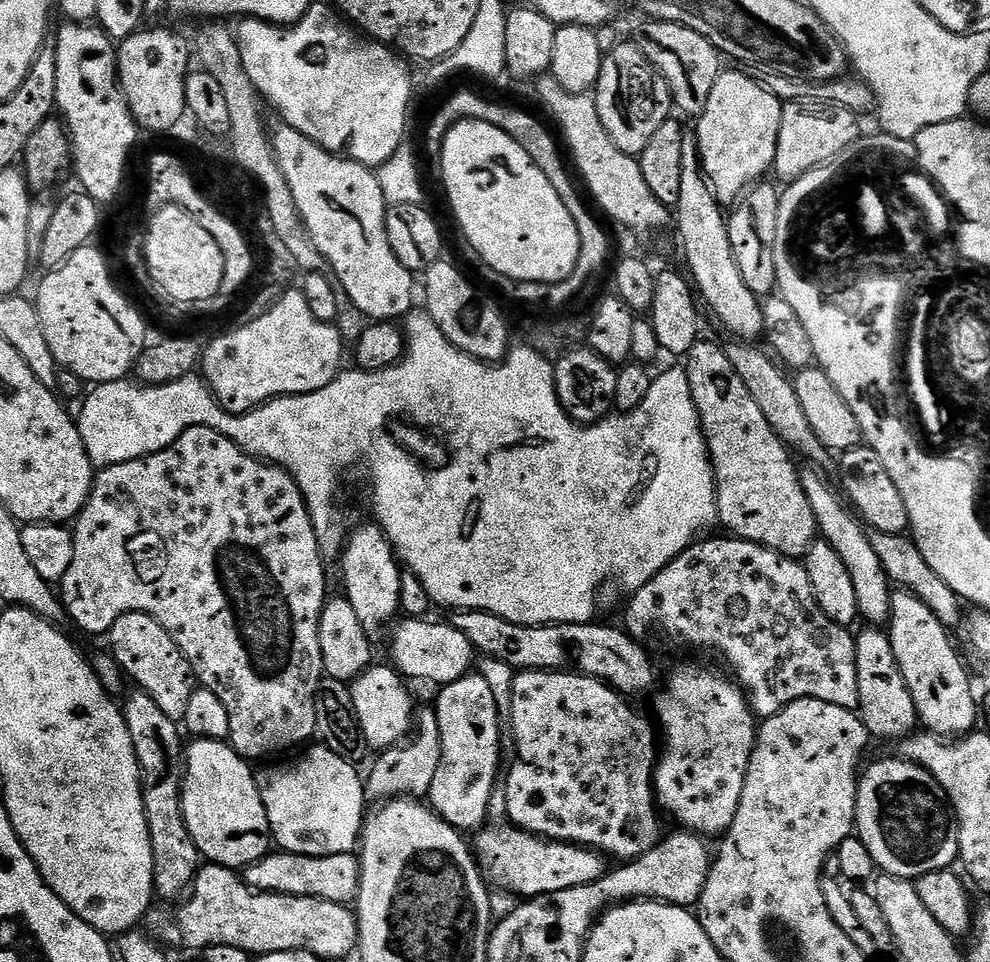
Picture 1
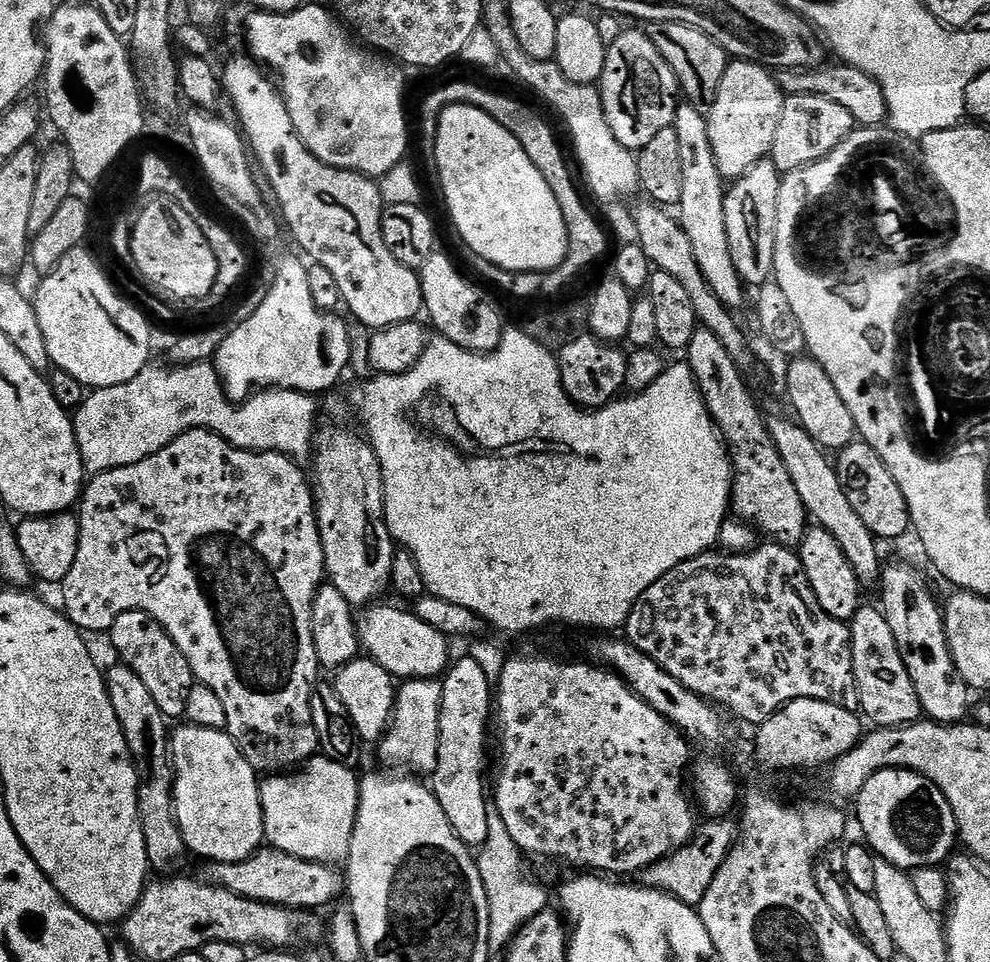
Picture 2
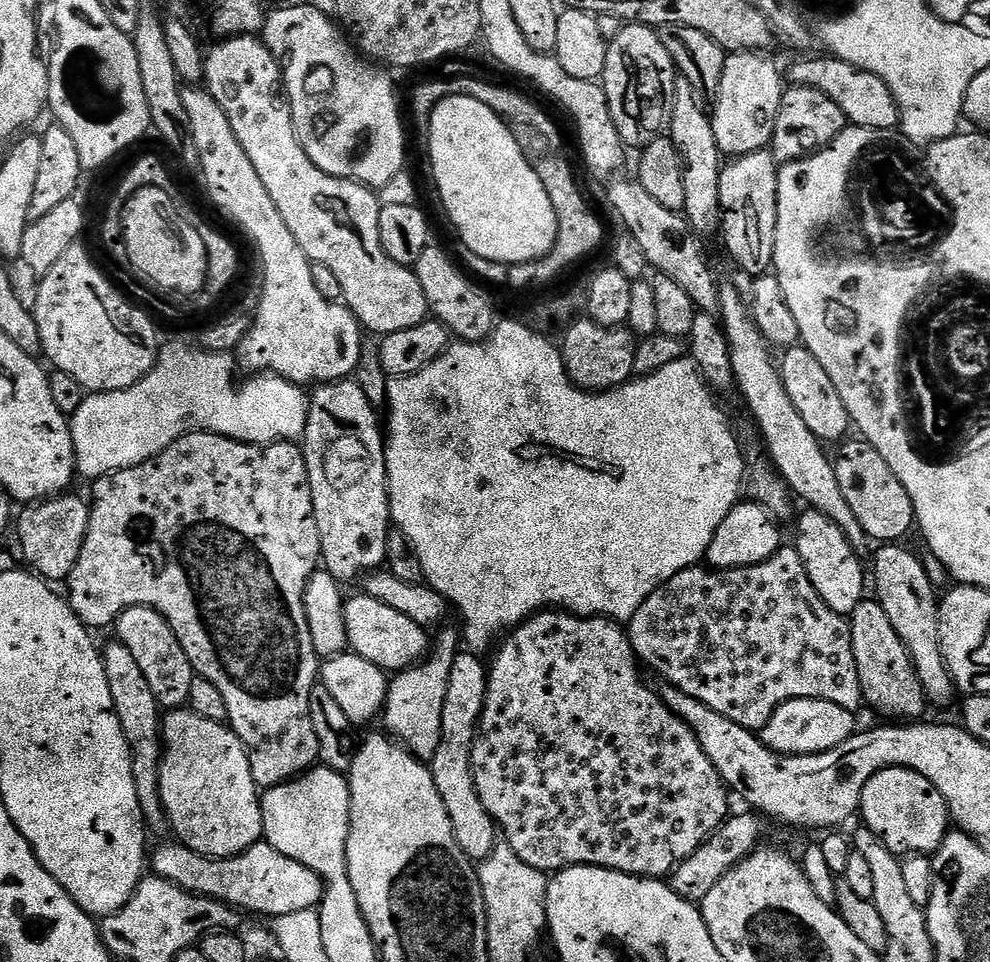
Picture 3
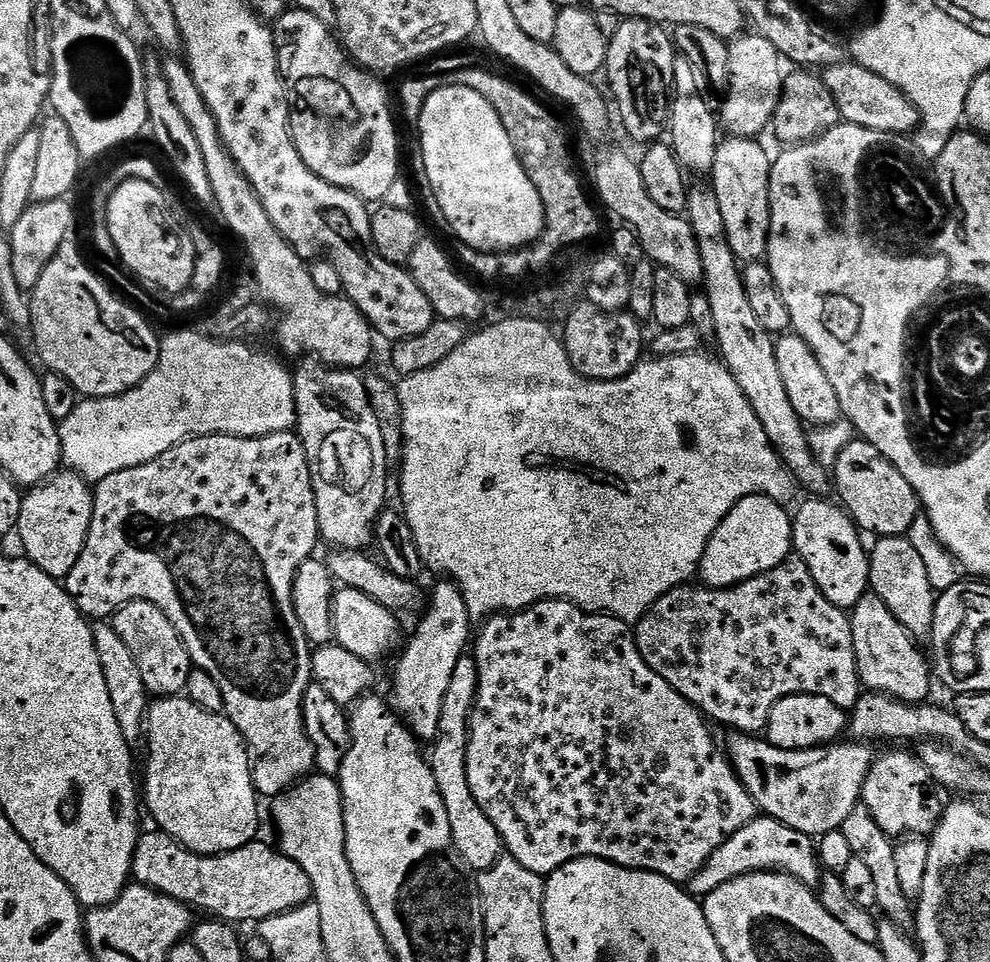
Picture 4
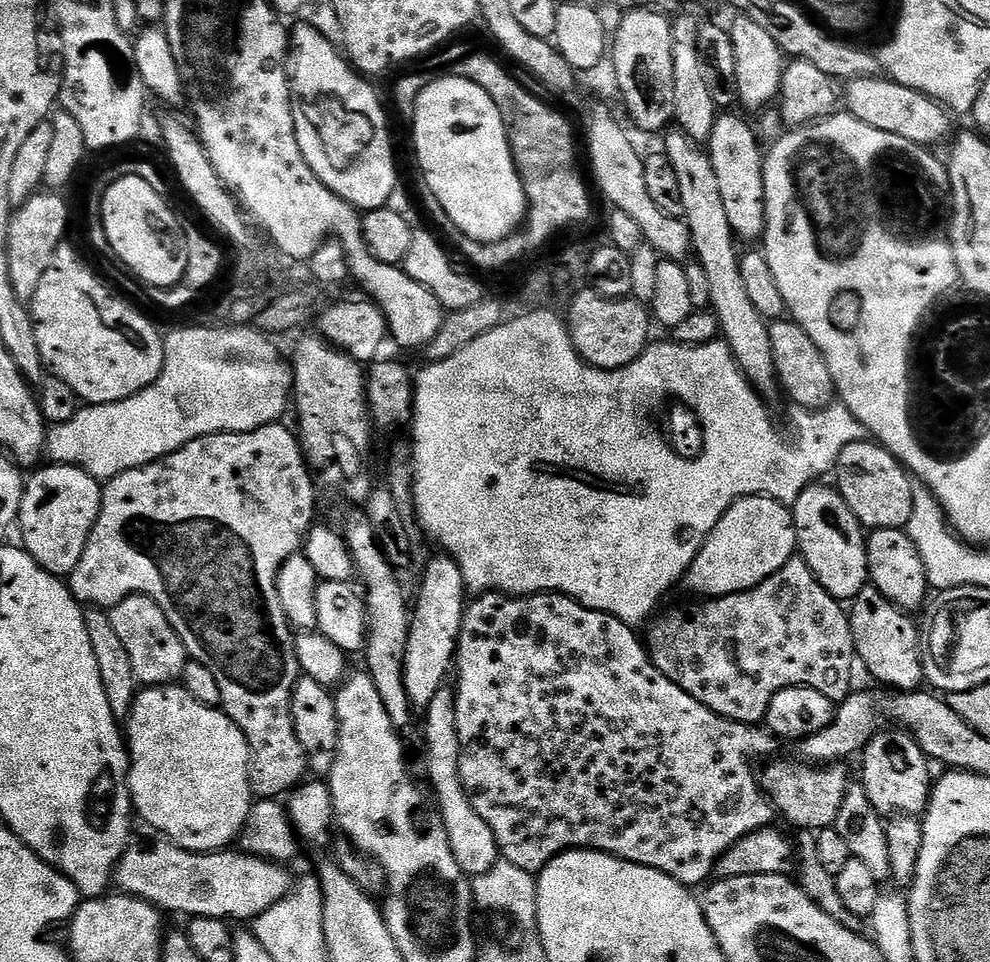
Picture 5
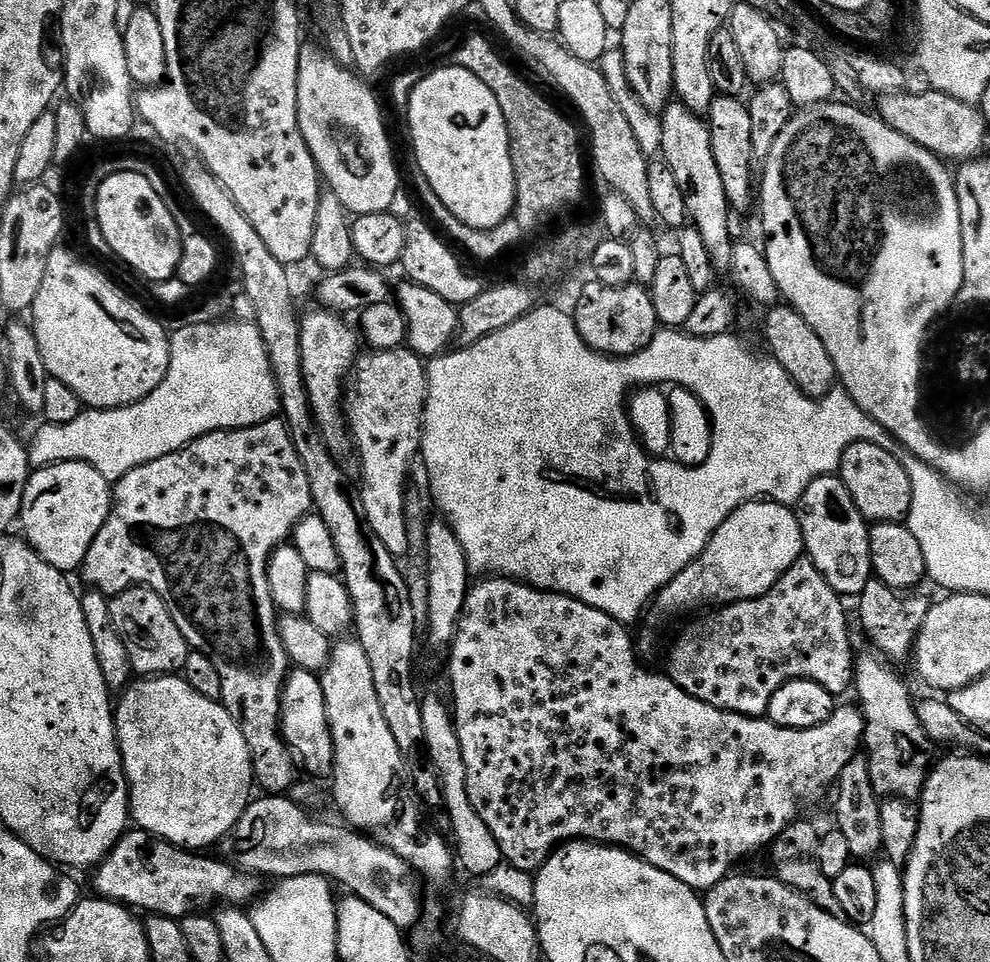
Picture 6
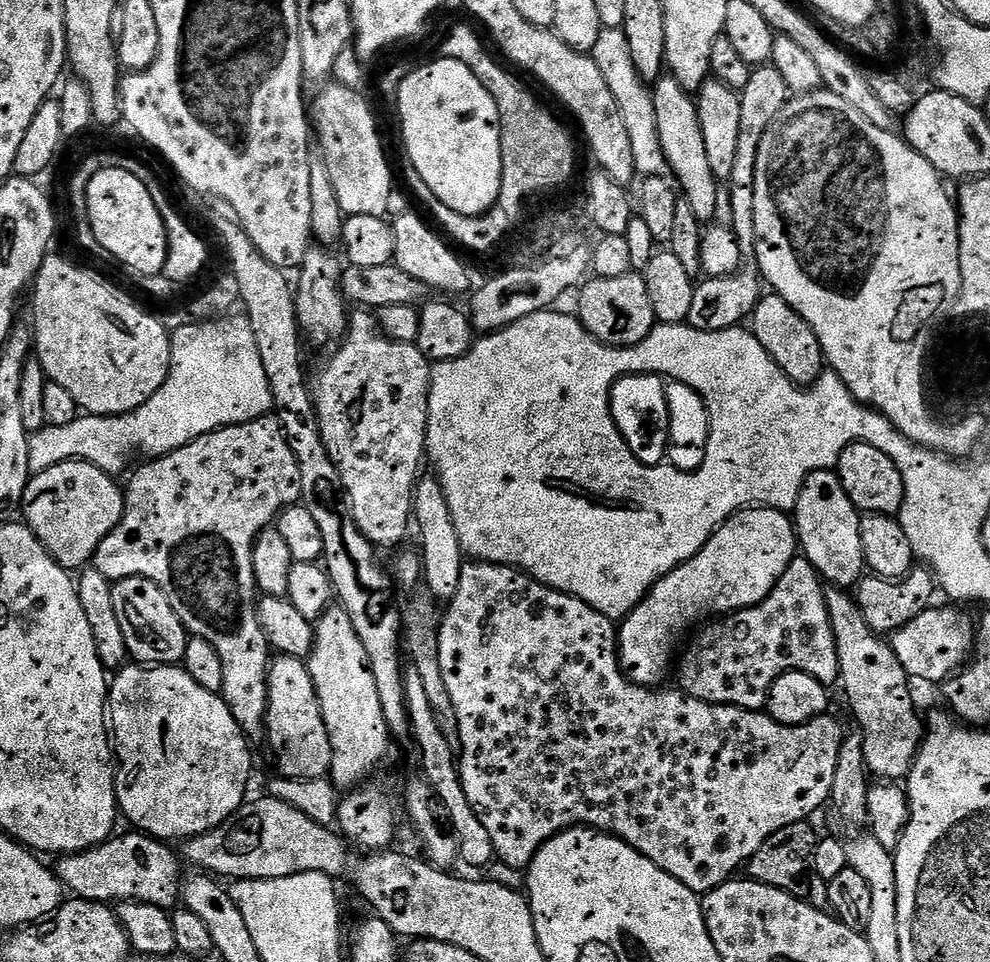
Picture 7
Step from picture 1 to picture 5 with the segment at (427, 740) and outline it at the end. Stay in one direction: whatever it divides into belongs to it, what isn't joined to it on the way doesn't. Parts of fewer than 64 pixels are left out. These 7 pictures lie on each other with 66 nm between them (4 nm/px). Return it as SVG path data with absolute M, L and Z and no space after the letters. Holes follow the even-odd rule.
M447 554L436 555L429 559L422 571L424 581L420 584L416 600L414 596L414 611L408 625L404 681L406 694L410 694L410 702L416 710L428 709L436 695L445 687L444 679L448 672L450 676L453 671L456 644L460 640L466 607L466 589L462 570L458 570L458 562L454 562L454 558Z

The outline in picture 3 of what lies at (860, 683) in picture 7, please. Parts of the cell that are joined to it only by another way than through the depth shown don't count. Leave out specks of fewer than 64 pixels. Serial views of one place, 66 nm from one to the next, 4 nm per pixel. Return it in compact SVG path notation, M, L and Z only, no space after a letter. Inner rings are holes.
M887 768L874 774L874 778L870 778L870 782L866 782L862 790L859 815L864 816L863 827L872 831L890 851L901 858L909 854L934 854L950 831L947 802L942 794L938 794L936 787L913 768Z

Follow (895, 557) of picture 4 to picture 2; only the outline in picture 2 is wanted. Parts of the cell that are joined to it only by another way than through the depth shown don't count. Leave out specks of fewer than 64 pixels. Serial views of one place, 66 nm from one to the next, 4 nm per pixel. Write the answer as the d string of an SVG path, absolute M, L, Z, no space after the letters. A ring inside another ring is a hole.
M892 564L883 569L878 581L880 600L886 622L890 622L890 630L898 642L898 650L902 650L902 662L906 662L906 670L910 670L910 680L914 682L914 690L918 690L918 702L922 702L924 716L938 724L959 724L968 712L968 683L958 674L958 666L954 666L954 658L950 654L950 646L944 629L944 614L941 601L936 601L934 593L928 589L924 576L916 568L908 564Z

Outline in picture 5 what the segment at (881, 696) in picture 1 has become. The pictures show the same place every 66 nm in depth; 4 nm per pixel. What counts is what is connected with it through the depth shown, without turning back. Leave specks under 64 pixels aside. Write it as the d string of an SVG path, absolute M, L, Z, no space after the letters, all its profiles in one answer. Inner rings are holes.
M874 587L863 588L850 604L848 621L854 634L854 646L859 663L880 684L885 684L885 689L897 692L914 692L925 683L924 661L922 659L922 632L916 629L916 624L911 620L909 613L888 599Z

